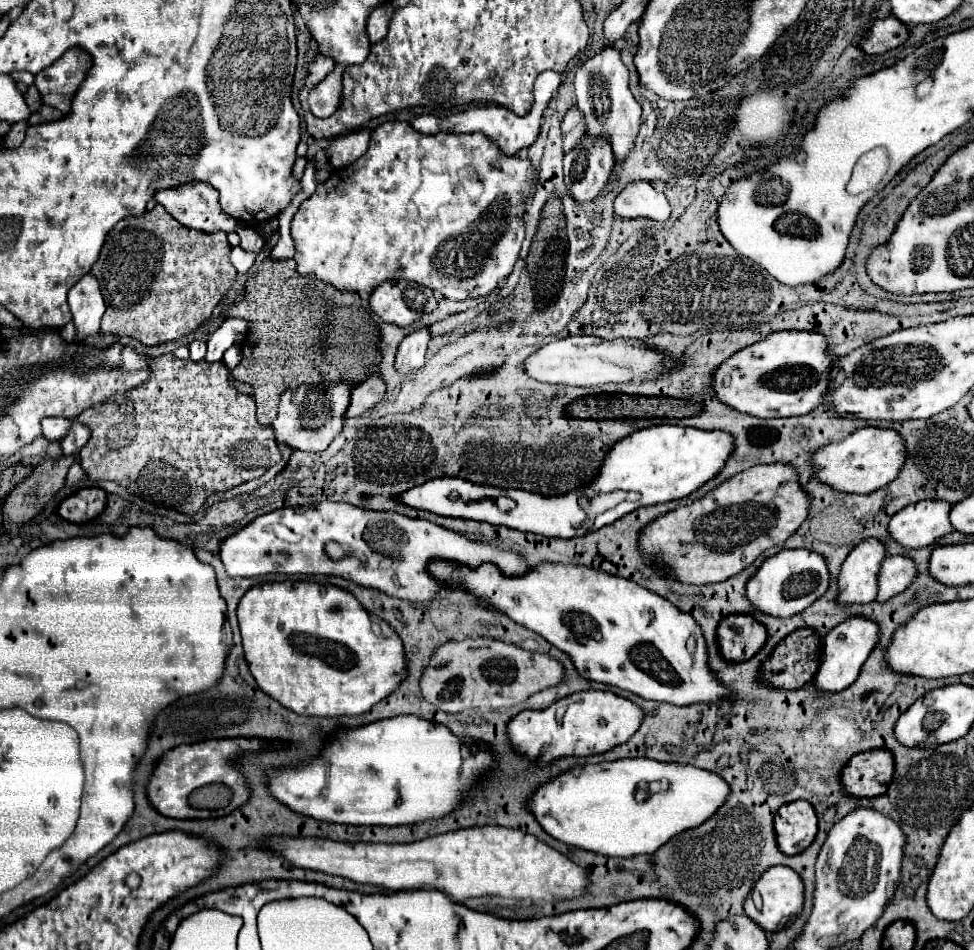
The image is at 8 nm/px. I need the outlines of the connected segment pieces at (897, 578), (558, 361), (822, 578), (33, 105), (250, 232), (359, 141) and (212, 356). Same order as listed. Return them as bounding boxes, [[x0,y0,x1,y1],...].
[[877,556,915,602],[523,336,669,386],[745,548,829,618],[25,86,41,112],[235,222,263,252],[325,128,371,168],[205,318,249,362]]

